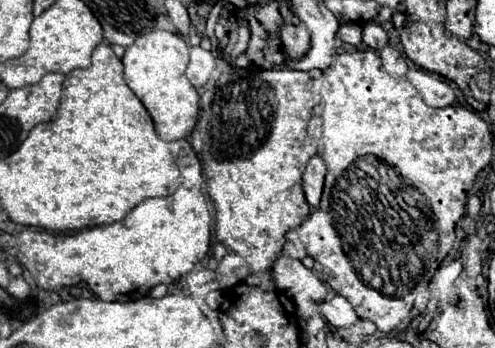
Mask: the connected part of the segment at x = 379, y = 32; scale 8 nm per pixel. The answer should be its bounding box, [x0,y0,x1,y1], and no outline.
[362,20,388,50]

